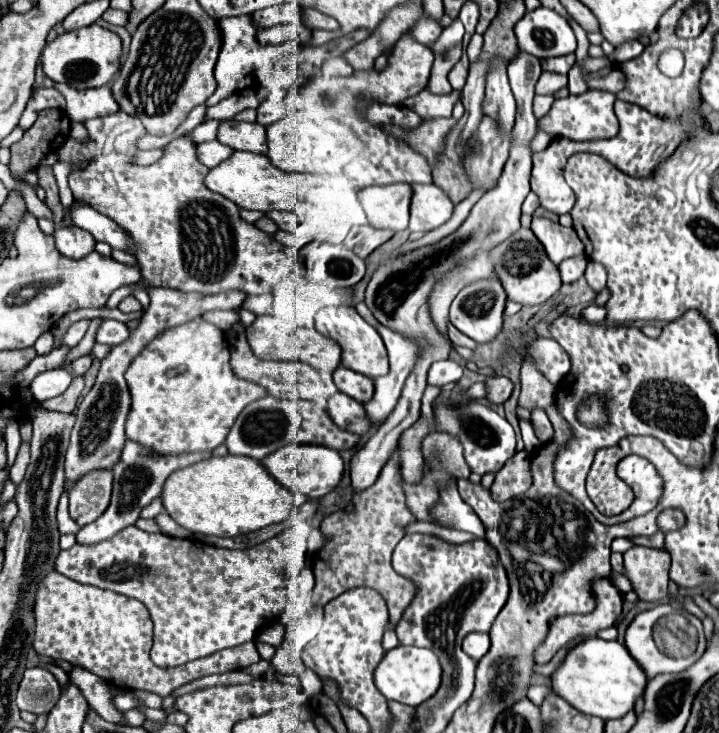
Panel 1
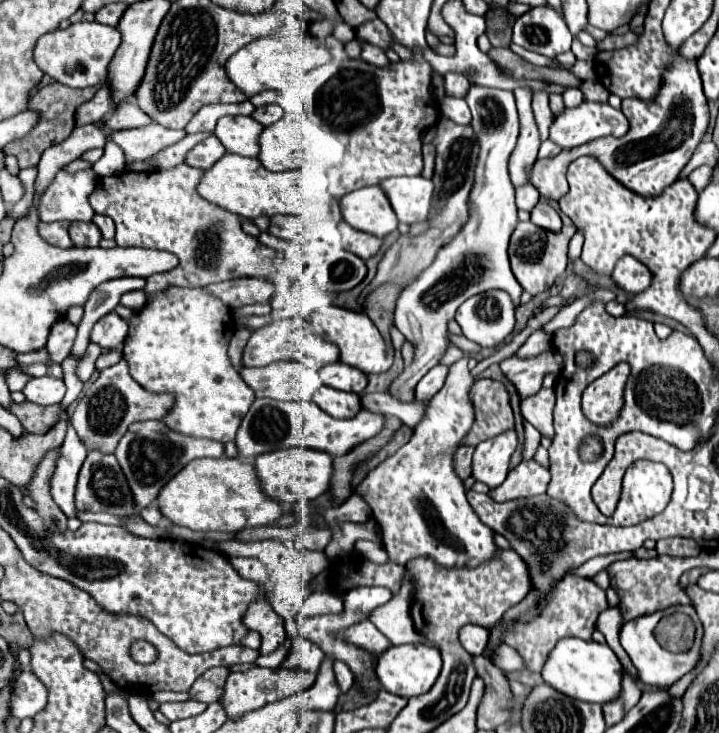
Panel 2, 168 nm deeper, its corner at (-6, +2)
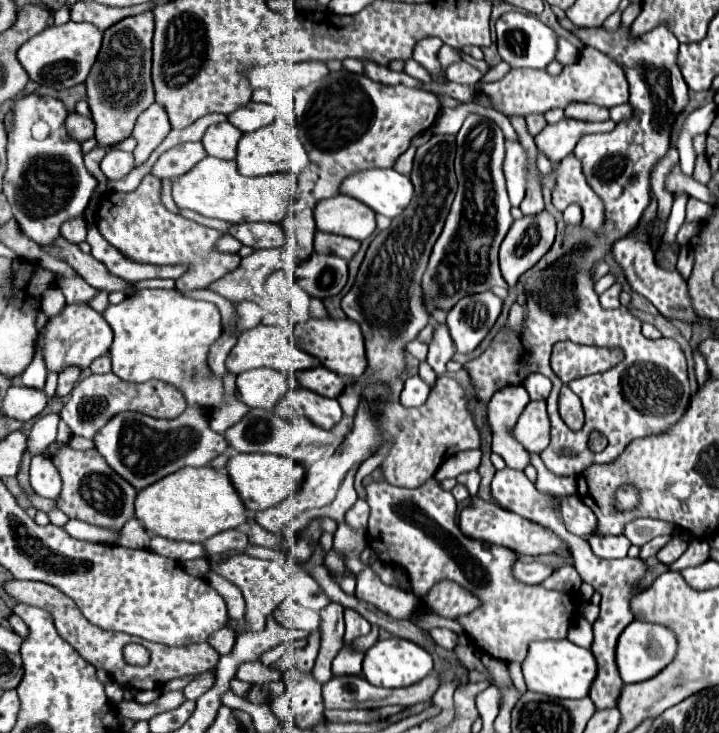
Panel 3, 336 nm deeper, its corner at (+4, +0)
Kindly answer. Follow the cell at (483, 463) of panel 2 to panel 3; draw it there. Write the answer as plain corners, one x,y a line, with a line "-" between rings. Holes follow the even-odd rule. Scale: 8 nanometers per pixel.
476,470
466,472
466,474
460,474
456,480
458,480
458,484
462,484
462,486
468,488
470,496
476,496
476,492
478,492
478,484
480,484
480,474
478,474

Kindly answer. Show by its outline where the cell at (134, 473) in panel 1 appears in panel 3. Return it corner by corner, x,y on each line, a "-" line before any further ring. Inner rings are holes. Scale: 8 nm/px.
186,408
172,420
152,418
140,412
120,412
100,428
100,434
94,436
94,444
114,472
128,480
136,490
142,490
184,466
206,466
228,450
224,434
214,432
208,422
210,416
204,416
200,408

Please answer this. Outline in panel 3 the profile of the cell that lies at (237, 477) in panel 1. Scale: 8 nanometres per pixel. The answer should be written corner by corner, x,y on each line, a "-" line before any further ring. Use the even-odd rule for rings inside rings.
210,466
180,468
168,478
142,488
136,496
134,508
134,516
146,532
176,542
204,542
208,536
242,528
246,524
246,508
238,492
232,488
232,482
228,482
228,474

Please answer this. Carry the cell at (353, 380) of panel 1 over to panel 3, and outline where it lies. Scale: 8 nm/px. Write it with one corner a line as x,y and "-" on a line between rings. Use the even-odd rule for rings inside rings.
324,366
302,370
302,372
294,374
294,378
298,380
298,384
302,388
308,388
312,392
320,392
320,396
338,398
344,390
344,380
338,374
326,370

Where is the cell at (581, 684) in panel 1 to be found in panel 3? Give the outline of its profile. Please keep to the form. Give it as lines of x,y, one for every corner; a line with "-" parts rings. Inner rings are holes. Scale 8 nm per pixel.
570,640
532,642
528,656
522,662
522,674
530,692
540,692
552,698
584,698
596,678
596,660
590,650
580,648

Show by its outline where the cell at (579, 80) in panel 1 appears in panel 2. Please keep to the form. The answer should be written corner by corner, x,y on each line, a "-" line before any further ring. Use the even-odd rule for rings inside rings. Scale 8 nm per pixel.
566,88
564,92
564,104
566,106
578,106
580,102
584,102
584,94
580,88

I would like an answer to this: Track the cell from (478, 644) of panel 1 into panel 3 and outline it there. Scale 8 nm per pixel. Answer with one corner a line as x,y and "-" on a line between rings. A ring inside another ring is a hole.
432,628
430,630
430,636
432,640
442,646
444,650
454,650
456,646
456,634
452,630
446,630
446,628

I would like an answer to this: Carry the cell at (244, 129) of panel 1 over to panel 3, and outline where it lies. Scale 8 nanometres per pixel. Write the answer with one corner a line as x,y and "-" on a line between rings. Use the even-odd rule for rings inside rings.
222,122
222,124
208,126
208,130
204,132
204,138
202,138
202,144
204,144
208,156
234,160
240,138
242,138
242,132
236,126
232,126
230,122

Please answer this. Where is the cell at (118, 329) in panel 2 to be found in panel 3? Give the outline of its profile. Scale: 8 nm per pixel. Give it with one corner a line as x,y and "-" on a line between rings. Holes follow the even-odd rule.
66,304
58,316
50,316
46,330
38,332
36,348
40,346
42,358
48,372
60,374
66,366
76,366
80,370
88,368
98,356
106,354
112,344
112,330
102,316
88,304

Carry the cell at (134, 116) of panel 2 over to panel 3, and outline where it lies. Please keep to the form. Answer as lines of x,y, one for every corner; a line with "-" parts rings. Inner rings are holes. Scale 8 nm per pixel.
152,104
146,112
138,116
138,122
134,126
132,138
138,140
138,146
134,150
134,166
142,166
148,156
154,152
154,148
168,136
172,126
168,124
168,114
164,112
162,104

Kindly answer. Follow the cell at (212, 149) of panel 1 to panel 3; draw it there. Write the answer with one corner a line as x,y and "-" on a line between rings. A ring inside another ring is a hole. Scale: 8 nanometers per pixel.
186,142
164,152
152,166
152,174
158,178
178,178
206,158
202,142

